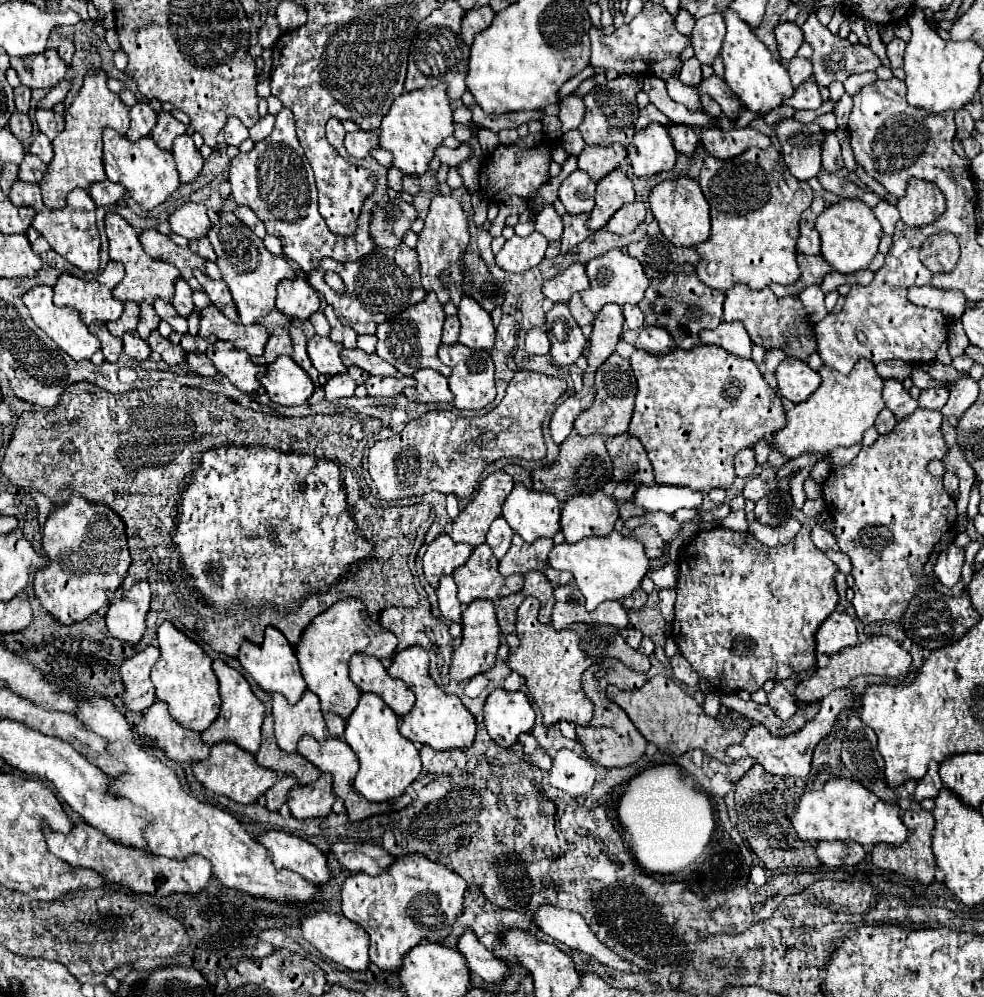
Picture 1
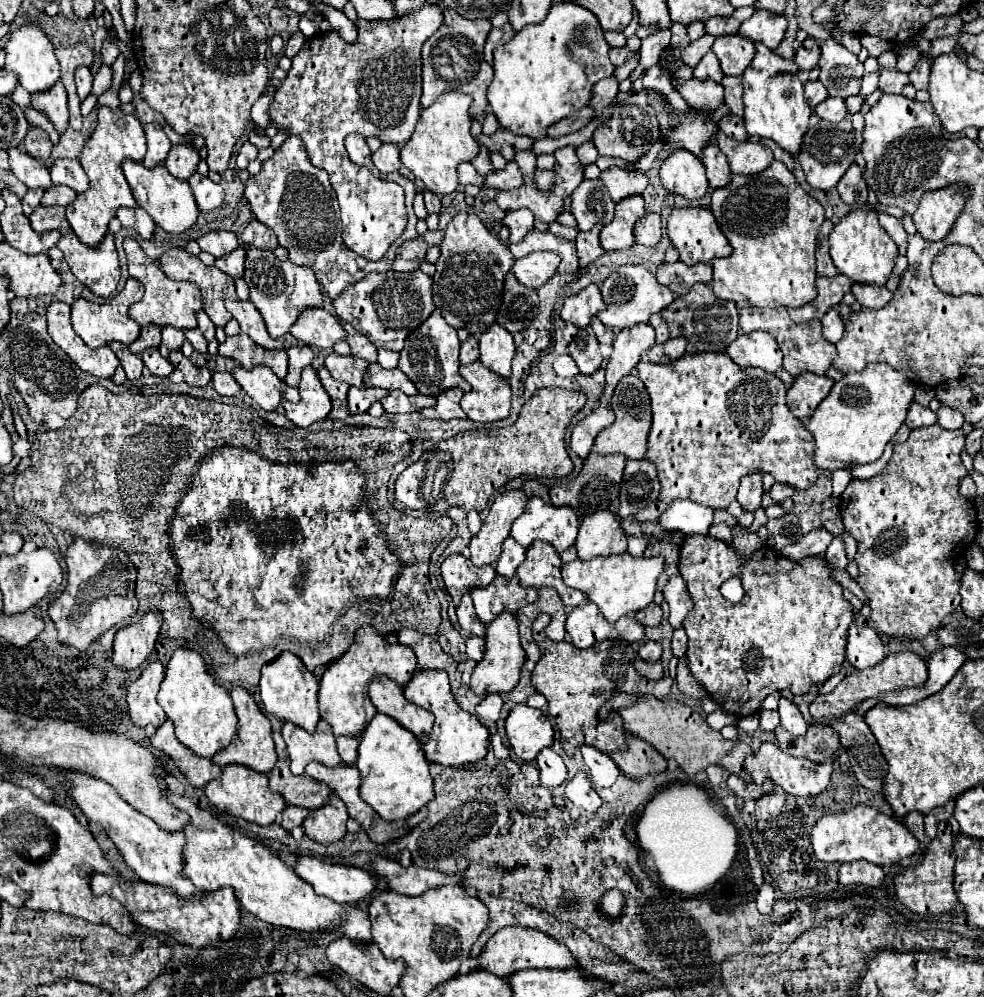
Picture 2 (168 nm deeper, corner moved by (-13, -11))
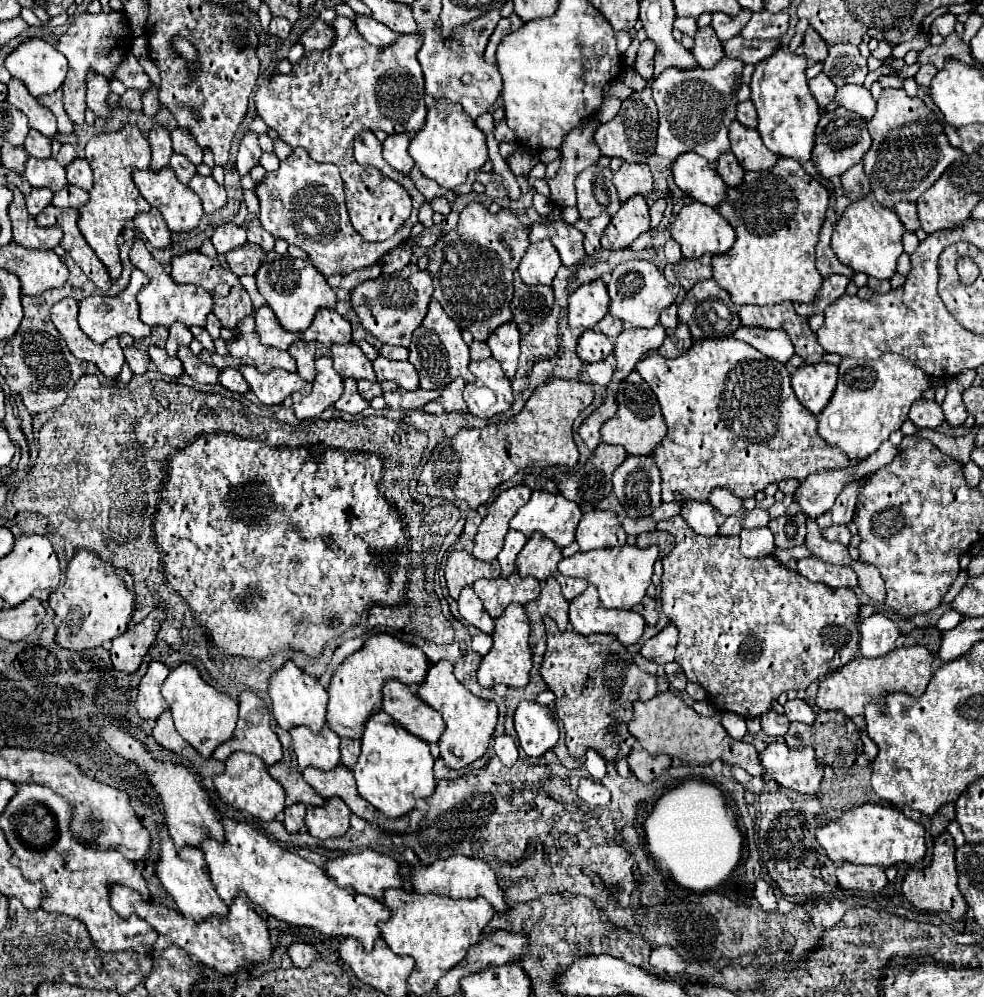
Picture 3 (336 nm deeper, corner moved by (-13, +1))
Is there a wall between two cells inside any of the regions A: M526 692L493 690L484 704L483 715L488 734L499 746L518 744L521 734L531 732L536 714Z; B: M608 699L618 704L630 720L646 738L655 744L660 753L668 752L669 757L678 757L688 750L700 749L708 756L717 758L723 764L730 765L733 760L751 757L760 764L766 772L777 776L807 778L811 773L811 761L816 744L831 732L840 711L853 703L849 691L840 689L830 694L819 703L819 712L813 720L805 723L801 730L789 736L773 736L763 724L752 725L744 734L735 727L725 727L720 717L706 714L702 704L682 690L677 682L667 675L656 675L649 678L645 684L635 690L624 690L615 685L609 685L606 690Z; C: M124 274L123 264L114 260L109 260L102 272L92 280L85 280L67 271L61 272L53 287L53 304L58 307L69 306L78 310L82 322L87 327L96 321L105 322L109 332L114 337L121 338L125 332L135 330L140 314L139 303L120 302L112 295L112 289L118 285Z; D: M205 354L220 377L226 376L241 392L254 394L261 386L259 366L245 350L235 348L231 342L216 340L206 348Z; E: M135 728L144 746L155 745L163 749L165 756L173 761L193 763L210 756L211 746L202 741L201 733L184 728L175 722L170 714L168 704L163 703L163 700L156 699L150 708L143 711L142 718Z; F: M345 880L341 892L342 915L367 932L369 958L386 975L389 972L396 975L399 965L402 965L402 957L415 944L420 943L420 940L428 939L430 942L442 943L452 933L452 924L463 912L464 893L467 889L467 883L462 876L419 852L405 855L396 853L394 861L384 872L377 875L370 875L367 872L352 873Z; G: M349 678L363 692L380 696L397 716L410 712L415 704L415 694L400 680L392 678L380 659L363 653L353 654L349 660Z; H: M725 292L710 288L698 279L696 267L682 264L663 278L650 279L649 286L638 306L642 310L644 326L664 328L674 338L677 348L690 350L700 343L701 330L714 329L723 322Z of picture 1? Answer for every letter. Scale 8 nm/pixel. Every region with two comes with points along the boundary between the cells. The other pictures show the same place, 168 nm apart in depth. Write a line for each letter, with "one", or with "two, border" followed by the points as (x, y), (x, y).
A: one
B: two, border (744, 734), (738, 743), (731, 744), (725, 749), (725, 753), (732, 760)
C: two, border (123, 302), (121, 314), (116, 319), (106, 323)
D: one
E: one
F: one
G: one
H: one

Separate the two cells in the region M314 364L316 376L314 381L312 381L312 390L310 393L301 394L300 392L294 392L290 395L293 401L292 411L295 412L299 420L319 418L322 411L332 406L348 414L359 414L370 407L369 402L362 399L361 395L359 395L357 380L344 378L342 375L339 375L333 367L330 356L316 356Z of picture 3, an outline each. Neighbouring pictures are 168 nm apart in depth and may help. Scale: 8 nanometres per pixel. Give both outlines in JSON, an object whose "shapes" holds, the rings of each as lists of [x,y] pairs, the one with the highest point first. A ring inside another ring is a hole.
{"shapes":[[[[316,356],[314,364],[316,376],[310,393],[294,392],[290,395],[292,411],[299,420],[319,418],[322,411],[334,406],[344,391],[344,377],[335,371],[330,356]]],[[[344,378],[343,389],[341,398],[334,404],[335,409],[345,411],[348,414],[359,414],[370,407],[369,402],[362,399],[361,395],[359,395],[357,380]]]]}

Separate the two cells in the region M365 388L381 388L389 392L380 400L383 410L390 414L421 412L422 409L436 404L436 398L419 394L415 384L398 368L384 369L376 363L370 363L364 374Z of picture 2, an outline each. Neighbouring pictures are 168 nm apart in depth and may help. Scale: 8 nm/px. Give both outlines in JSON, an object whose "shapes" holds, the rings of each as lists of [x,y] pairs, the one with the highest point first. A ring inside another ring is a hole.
{"shapes":[[[[370,363],[364,374],[365,388],[381,388],[390,391],[401,391],[404,395],[414,396],[418,393],[415,384],[410,381],[407,375],[398,368],[384,369],[383,366],[376,363]]],[[[390,391],[387,397],[380,400],[383,410],[390,414],[421,412],[422,409],[436,404],[436,398],[416,393],[414,396],[404,395],[401,391]]]]}

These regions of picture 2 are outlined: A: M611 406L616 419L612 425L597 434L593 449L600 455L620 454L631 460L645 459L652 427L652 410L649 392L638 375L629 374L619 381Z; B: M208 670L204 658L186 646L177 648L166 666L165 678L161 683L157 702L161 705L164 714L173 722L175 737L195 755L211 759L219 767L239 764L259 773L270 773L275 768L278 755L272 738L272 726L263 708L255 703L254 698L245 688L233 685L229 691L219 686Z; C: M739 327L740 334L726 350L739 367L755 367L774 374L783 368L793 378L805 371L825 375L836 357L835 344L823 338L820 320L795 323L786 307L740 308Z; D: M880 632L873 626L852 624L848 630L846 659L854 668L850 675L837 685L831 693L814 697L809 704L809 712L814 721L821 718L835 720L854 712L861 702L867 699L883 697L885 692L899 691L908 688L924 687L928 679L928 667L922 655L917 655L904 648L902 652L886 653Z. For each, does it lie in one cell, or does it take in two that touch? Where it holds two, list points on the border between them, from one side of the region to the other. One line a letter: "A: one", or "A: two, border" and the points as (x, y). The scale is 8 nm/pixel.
A: one
B: two, border (229, 691), (237, 717), (236, 730), (230, 743), (211, 759)
C: two, border (740, 334), (756, 329), (766, 331), (778, 344), (782, 354), (782, 367)
D: two, border (888, 654), (873, 666), (854, 670)

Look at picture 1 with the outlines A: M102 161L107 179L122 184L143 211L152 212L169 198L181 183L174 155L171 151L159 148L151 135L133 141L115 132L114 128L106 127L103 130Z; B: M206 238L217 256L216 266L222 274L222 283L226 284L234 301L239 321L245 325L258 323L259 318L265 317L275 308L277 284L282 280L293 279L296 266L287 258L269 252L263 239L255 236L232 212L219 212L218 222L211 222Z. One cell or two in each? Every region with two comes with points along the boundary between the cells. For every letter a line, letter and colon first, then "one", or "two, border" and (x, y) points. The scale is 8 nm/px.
A: one
B: one

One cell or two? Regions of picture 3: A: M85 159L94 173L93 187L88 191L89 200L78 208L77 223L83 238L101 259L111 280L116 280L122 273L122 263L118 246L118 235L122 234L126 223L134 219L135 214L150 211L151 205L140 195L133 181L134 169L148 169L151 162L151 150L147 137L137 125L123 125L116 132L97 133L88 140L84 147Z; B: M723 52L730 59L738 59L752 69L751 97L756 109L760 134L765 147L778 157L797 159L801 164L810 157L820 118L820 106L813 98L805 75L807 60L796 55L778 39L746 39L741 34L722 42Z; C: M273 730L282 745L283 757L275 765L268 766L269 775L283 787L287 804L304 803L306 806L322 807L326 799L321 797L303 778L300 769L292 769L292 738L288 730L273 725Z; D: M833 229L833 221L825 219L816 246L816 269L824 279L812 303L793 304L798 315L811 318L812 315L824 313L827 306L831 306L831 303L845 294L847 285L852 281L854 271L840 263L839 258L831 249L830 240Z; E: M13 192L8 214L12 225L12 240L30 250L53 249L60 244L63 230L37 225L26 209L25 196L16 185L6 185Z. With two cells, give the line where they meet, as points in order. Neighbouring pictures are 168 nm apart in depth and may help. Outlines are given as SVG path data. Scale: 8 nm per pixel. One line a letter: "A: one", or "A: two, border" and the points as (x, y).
A: one
B: two, border (780, 47), (766, 57), (752, 67)
C: one
D: two, border (824, 278), (828, 274), (833, 273), (844, 274), (851, 278)
E: one

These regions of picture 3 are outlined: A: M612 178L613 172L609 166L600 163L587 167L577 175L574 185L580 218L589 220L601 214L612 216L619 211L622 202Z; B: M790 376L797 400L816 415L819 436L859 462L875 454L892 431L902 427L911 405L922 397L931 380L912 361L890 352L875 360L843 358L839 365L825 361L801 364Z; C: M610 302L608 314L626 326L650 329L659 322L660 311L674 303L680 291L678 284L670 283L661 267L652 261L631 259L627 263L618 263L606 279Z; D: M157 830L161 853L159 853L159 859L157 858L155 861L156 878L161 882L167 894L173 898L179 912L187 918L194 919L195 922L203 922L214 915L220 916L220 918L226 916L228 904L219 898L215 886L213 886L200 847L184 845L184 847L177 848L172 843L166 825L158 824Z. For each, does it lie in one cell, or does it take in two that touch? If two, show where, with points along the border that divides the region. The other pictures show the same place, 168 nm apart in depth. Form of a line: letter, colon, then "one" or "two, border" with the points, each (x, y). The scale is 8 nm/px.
A: one
B: two, border (838, 365), (837, 381), (833, 393), (816, 416)
C: one
D: one

